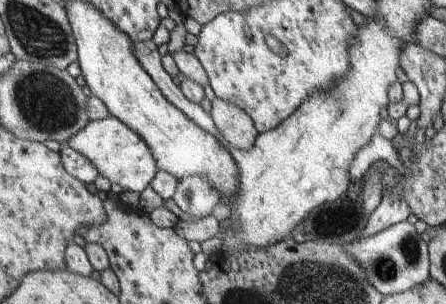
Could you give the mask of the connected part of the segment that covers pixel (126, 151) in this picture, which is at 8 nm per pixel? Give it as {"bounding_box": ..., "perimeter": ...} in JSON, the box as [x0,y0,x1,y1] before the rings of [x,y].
{"bounding_box":[66,116,160,194],"perimeter":[[[116,116],[90,121],[80,133],[66,141],[66,145],[85,155],[96,166],[100,175],[110,183],[120,185],[123,190],[138,191],[141,194],[151,185],[160,170],[151,146]]]}

